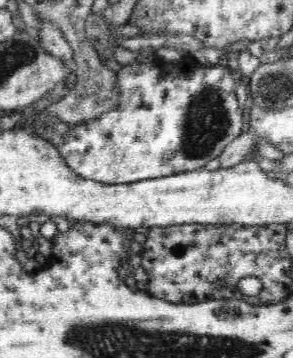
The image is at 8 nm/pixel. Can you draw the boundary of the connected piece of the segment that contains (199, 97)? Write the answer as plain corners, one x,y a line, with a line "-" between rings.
153,53
140,55
135,61
131,61
128,65
123,65
116,73
117,84
121,88
121,99
117,103
117,107
109,113
105,113
103,117
89,121
85,125
69,126
69,131
66,133
65,140
57,145
57,150
61,152
61,156
65,158
67,165
74,171
75,174
81,176
82,179
100,182
101,184
119,185
129,184
144,181
145,179
156,179
166,175
182,174
188,171
199,170
215,157
219,157
224,147
229,145
235,138
241,135
242,128
242,108
239,107
237,101
236,81
233,78
231,69
228,66
202,65
193,57
183,57
175,62
163,62

